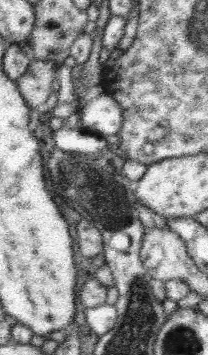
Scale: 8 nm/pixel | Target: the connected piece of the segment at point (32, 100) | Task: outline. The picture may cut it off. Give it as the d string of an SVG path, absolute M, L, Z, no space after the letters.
M33 60L27 68L26 73L16 81L18 90L28 107L42 109L53 92L52 82L56 80L56 64Z

